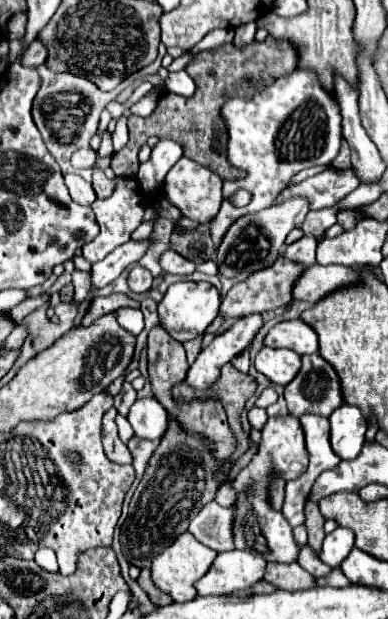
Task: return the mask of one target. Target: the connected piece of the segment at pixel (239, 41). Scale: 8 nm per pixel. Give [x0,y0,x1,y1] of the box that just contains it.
[233,22,257,47]

